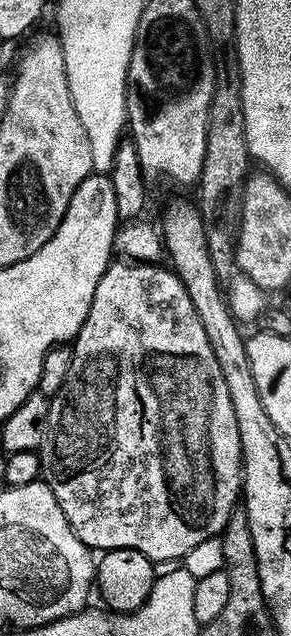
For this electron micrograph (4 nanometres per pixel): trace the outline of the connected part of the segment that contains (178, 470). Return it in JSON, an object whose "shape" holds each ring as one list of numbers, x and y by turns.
{"shape":[[114,262,106,269,106,273,100,278,100,286,96,286,96,294,92,294,92,306,88,310,88,318,84,318,84,326,80,326,77,336,72,341,70,353,72,354,72,366,68,366,68,378,64,378,64,386,55,396,50,397,50,413,46,423,44,442,40,449,42,457,41,479,56,494,56,502,60,502,60,510,64,510,64,518,72,526,72,530,91,550,109,550,111,548,127,548,128,550,140,550,149,560,159,561,170,558,185,558,192,546,200,546,200,542,213,540,226,529,230,515,236,510,242,490,242,447,240,446,240,430,236,426,236,413,232,411,232,398,228,398,228,386,224,382,224,374,220,374,220,362,216,362,216,354,212,354,212,346,208,342,208,334,204,334,204,326,200,326,200,318,196,314,196,306,192,306,192,298,188,298,188,290,180,282,178,275,169,267,160,268,157,263,133,263]]}

